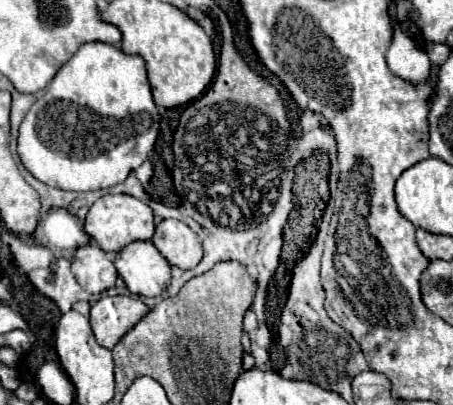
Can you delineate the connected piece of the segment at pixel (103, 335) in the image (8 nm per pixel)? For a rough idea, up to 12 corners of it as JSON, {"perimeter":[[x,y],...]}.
{"perimeter":[[136,297],[90,307],[98,345],[112,349],[148,311]]}

